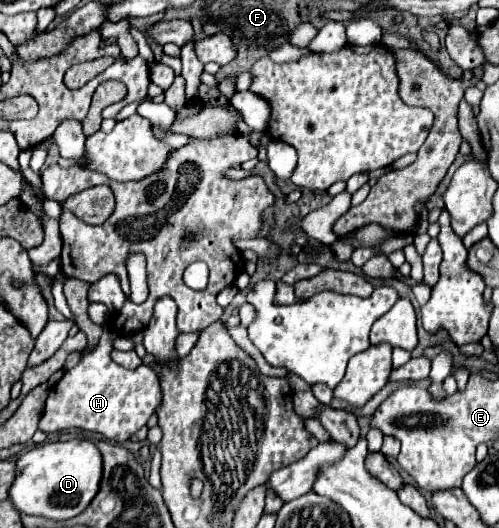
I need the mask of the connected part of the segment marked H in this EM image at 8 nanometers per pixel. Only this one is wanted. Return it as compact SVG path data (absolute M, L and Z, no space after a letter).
M105 323L103 326L103 335L100 338L98 347L90 355L84 355L80 359L80 363L74 369L66 371L64 377L50 389L50 395L46 399L46 407L44 407L42 419L38 423L38 429L40 431L44 431L44 433L58 433L58 431L64 431L64 429L84 429L84 431L100 433L100 435L104 435L110 441L124 443L140 427L146 425L146 421L148 421L150 415L154 415L154 409L162 401L162 389L160 389L160 383L158 383L154 371L148 369L146 365L140 365L134 371L116 365L110 359L110 351L113 350L112 344L118 334L114 330L109 329L108 325L108 323Z

